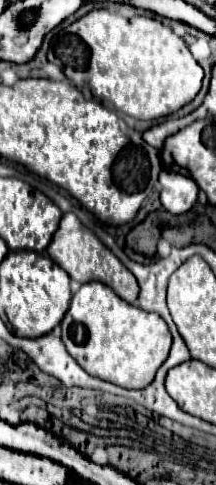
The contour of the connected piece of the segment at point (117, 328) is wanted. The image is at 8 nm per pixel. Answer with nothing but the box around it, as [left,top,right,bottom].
[60,281,172,389]

